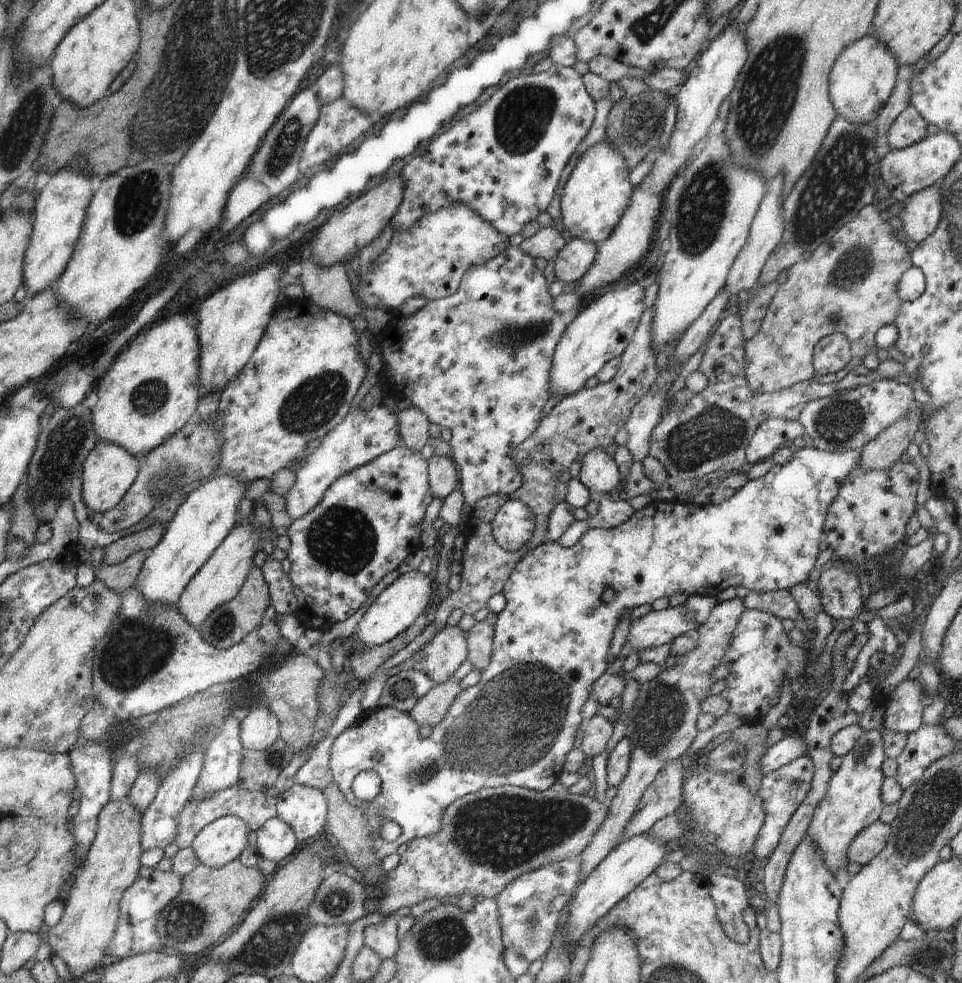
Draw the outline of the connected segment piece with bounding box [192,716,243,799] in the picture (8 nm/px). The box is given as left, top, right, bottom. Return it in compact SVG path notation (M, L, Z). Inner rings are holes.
M233 716L228 717L217 730L205 752L202 770L193 788L194 799L225 789L239 779L243 759L240 723Z

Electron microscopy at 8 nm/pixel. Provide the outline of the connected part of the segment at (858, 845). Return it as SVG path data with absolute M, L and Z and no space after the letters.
M879 820L858 833L848 849L848 859L860 866L867 865L885 847L890 834L889 825Z

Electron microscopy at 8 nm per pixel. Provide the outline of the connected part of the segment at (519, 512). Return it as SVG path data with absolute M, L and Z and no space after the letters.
M507 500L491 522L494 540L503 549L514 552L528 544L534 523L535 516L529 506L517 500Z

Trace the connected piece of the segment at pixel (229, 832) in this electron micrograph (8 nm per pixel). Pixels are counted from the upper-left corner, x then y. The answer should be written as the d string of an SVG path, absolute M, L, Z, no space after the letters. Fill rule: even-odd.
M228 815L202 828L190 847L203 865L208 868L222 868L239 858L247 847L250 831L243 820Z

